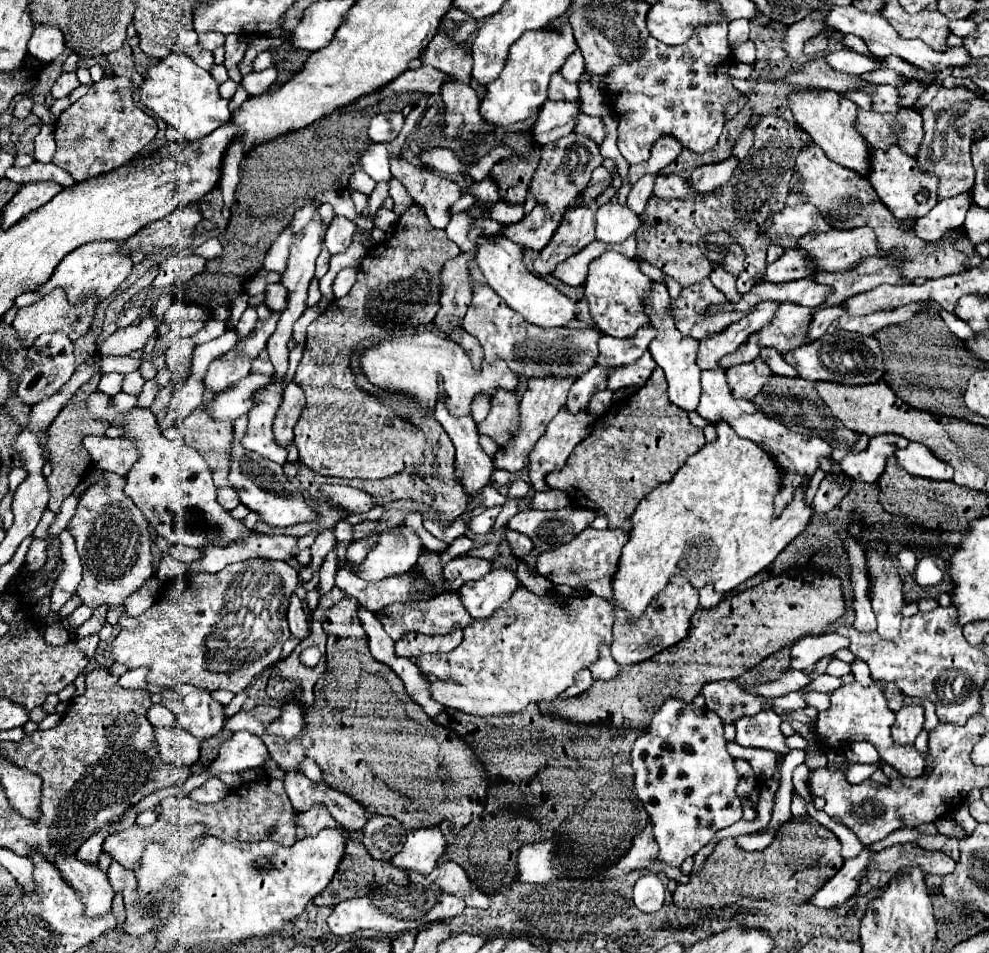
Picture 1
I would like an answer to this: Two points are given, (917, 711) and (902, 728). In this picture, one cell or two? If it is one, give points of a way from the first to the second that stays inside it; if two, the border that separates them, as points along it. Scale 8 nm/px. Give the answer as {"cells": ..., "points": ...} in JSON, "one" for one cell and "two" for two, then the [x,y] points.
{"cells":"one","points":[[903,718]]}

